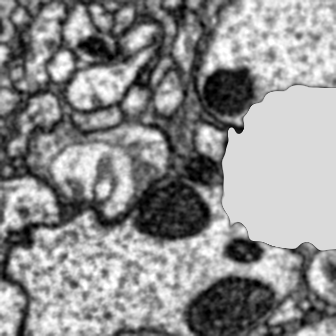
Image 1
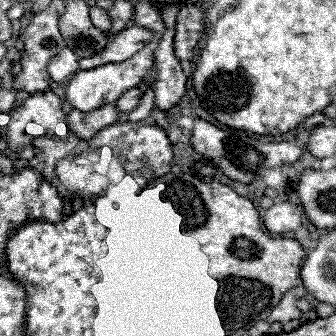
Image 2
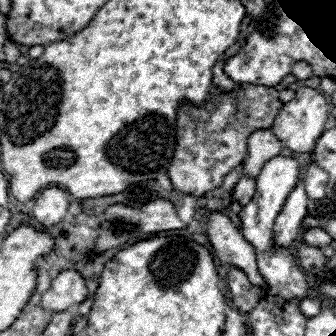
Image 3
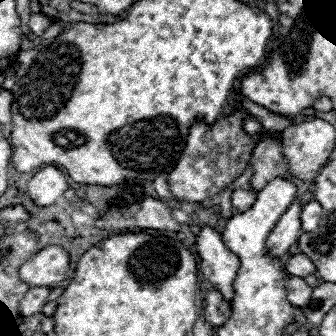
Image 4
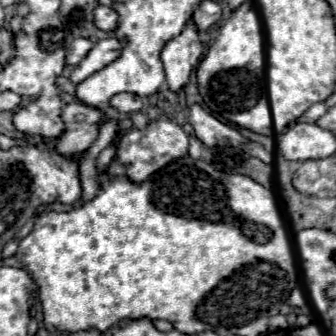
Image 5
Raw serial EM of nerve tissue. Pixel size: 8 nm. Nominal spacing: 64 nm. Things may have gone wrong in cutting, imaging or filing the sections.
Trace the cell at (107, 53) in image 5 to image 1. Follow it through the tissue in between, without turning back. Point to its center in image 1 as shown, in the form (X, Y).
(146, 33)

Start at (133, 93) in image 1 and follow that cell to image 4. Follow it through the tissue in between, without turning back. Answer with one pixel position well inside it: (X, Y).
(240, 200)

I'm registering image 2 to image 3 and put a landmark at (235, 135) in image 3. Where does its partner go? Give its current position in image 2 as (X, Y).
(95, 150)

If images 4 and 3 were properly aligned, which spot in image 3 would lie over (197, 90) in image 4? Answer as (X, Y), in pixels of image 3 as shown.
(181, 85)

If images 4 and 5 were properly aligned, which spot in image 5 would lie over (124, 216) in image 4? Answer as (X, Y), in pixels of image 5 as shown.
(238, 144)

